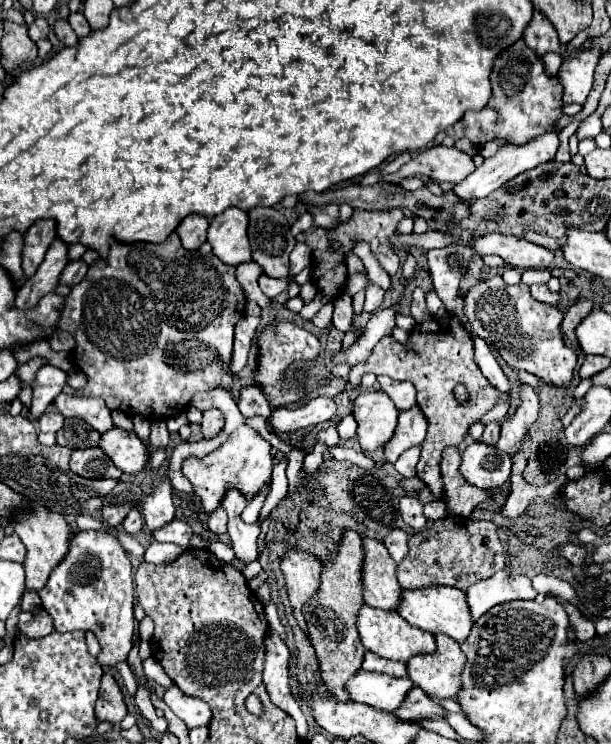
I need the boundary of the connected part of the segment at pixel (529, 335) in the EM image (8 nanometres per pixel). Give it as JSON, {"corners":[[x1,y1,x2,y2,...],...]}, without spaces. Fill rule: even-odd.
{"corners":[[502,278,496,282,486,280,484,284,476,284,464,298,464,314,470,322,472,334,494,346,508,366,522,368,538,376,548,386,564,388,572,382,578,358,562,340,562,312,556,306,538,304,538,300,530,296,526,284,506,286],[488,292,490,296,486,296]]}

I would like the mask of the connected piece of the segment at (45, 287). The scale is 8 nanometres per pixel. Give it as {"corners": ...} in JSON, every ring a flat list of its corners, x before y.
{"corners":[[56,238,50,250,46,252,46,258,40,264,38,272,18,288,16,300,14,300,16,308,20,310,34,308,42,296,50,294,58,286,58,276,62,268,68,264,66,252,68,252,68,246]]}

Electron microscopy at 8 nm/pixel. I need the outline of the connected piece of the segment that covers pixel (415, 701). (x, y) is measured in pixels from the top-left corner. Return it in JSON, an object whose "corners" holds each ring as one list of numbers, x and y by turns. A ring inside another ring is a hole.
{"corners":[[412,688,404,702,400,704,400,708,396,708,392,714,402,718,402,720,416,720,416,718,442,718,444,708,434,704,426,692,422,692,420,688]]}

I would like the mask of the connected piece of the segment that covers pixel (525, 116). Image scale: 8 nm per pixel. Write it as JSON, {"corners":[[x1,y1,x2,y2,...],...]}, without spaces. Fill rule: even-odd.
{"corners":[[520,38,498,54,492,64,492,96,488,104,478,112,466,112,446,134,454,140,468,138,474,146,482,146,490,140,506,140,510,144,524,144,534,136,552,130,554,120,562,116,562,86,556,76,548,76,542,58,530,50]]}

